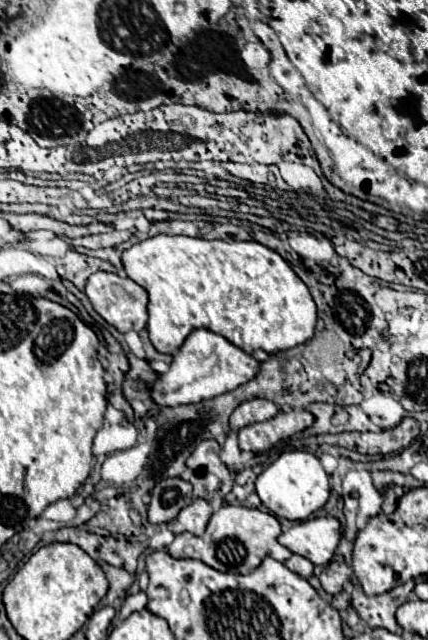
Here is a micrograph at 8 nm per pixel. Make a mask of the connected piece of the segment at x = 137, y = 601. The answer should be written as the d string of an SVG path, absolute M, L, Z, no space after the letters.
M136 593L136 595L128 595L126 597L126 601L124 601L124 605L120 607L120 621L122 619L126 619L130 613L134 613L136 611L142 611L142 609L146 608L146 593Z

